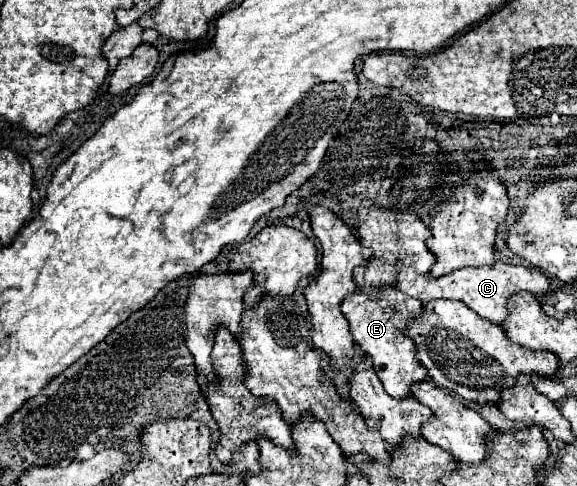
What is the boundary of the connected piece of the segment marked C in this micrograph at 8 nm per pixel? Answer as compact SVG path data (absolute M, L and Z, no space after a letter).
M496 261L490 267L464 267L464 269L456 269L450 275L432 279L430 275L420 275L414 269L406 269L402 267L398 273L398 287L402 293L406 293L408 297L416 297L422 303L428 301L436 301L436 299L458 299L462 303L466 303L472 311L476 311L480 317L496 323L496 325L504 325L504 321L508 319L508 305L510 305L510 297L514 297L518 291L528 291L530 295L534 295L536 299L542 299L544 295L548 295L550 289L550 279L536 271L536 269L528 269L522 265L506 265L502 261Z

